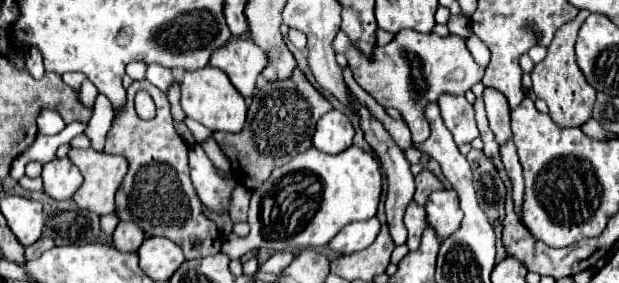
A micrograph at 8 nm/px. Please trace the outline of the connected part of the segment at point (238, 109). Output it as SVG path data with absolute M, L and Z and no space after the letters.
M204 66L200 70L184 74L180 102L182 102L186 116L198 120L200 124L204 124L212 132L216 132L216 130L222 130L222 132L242 130L244 120L246 120L246 110L248 110L242 94L238 94L238 90L234 90L230 78L226 78L226 74L222 70L212 68L212 66Z

